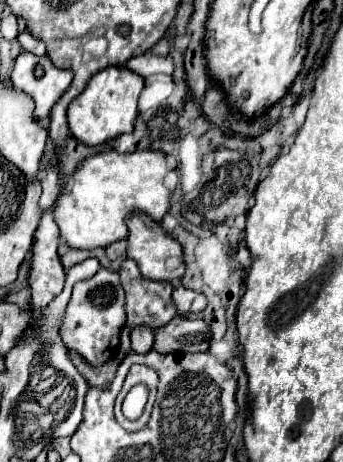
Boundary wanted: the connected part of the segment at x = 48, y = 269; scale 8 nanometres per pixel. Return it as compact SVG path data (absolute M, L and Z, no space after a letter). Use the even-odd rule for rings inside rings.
M47 211L43 213L33 237L33 259L29 273L33 309L49 305L49 301L53 301L63 289L65 267L59 261L57 243L59 227L53 221L53 211Z

